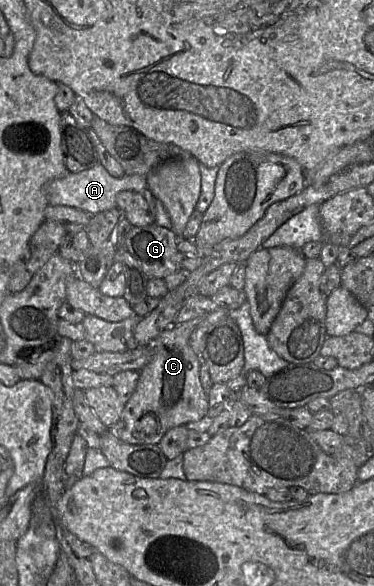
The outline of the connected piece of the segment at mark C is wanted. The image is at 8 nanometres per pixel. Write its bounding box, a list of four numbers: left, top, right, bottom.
[108,317,209,445]

